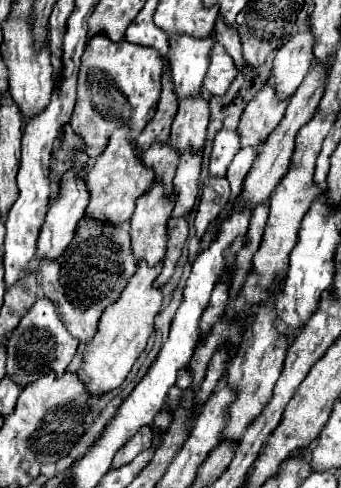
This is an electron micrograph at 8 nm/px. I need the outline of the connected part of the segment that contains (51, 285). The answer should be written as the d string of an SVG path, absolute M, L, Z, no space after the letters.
M85 214L77 224L69 248L65 248L65 252L55 260L47 258L33 262L33 268L39 272L43 294L57 306L57 312L71 336L81 342L89 342L97 332L105 306L113 304L121 296L129 278L137 270L137 260L131 250L129 222L113 226L87 218Z

